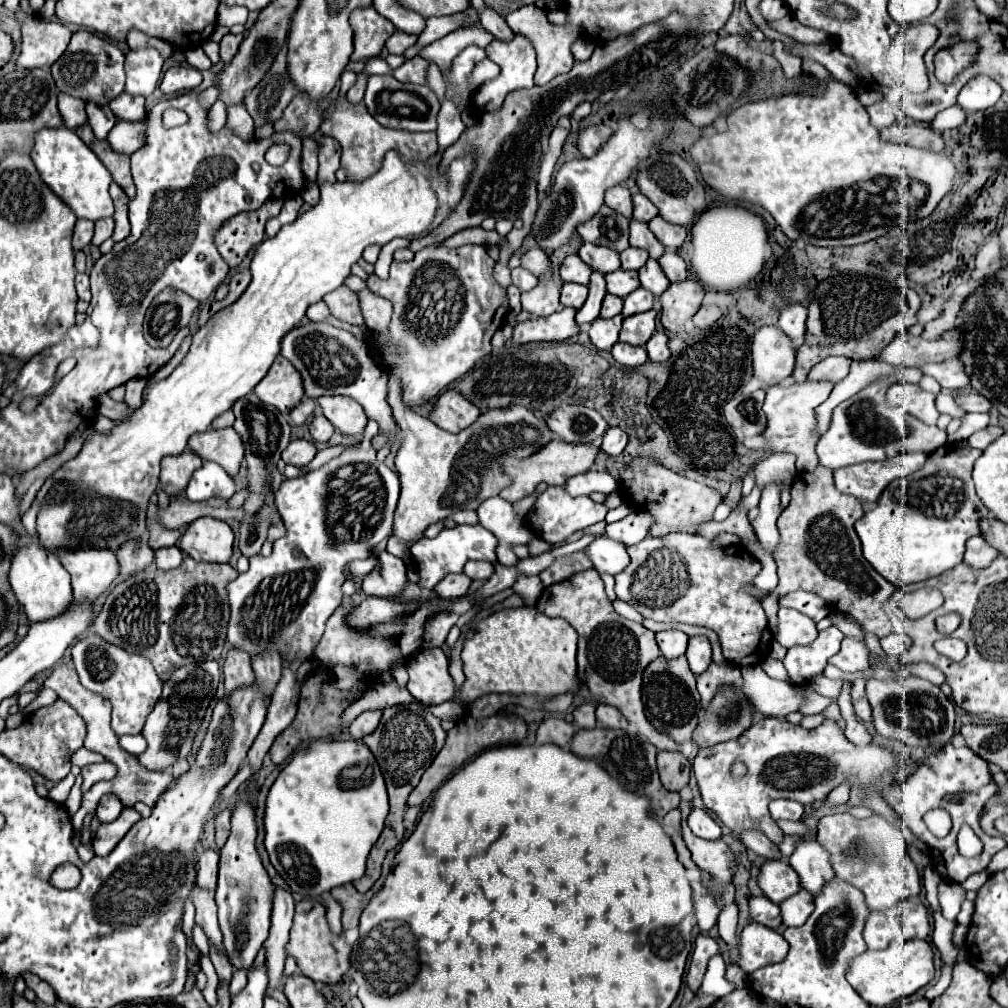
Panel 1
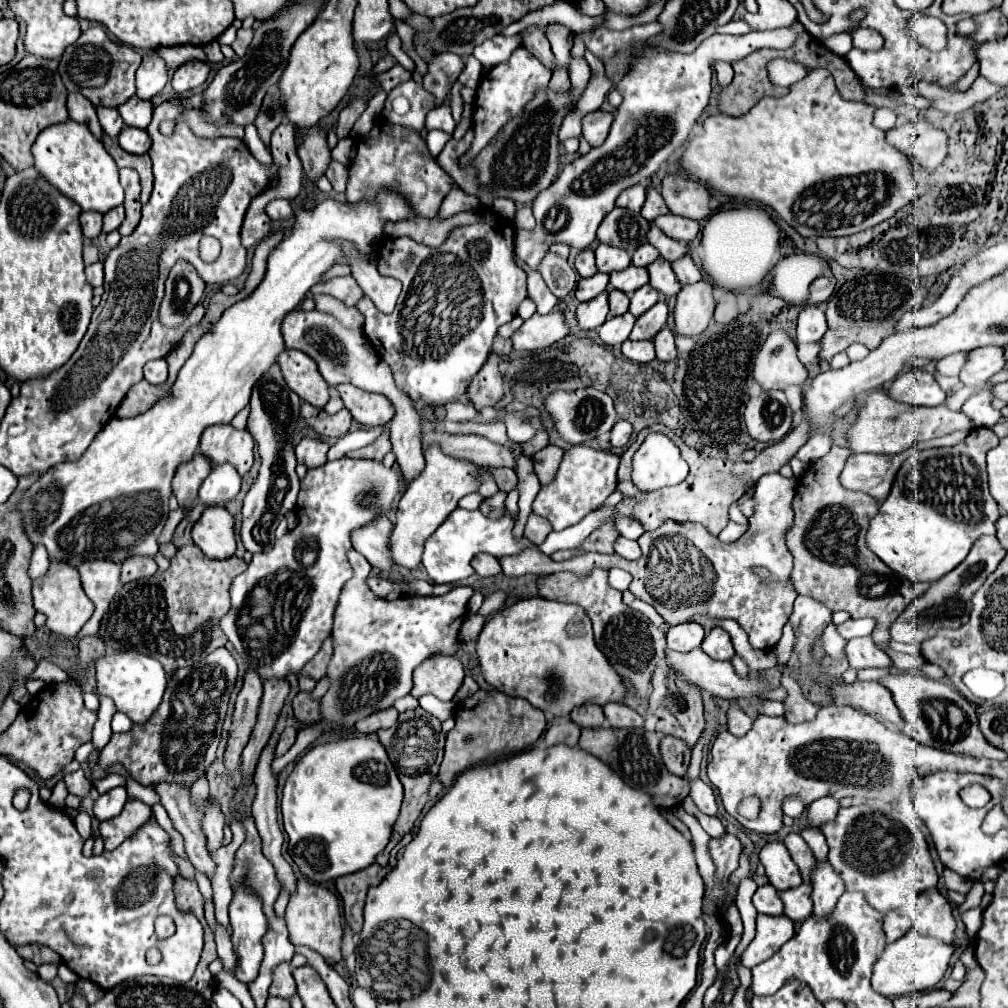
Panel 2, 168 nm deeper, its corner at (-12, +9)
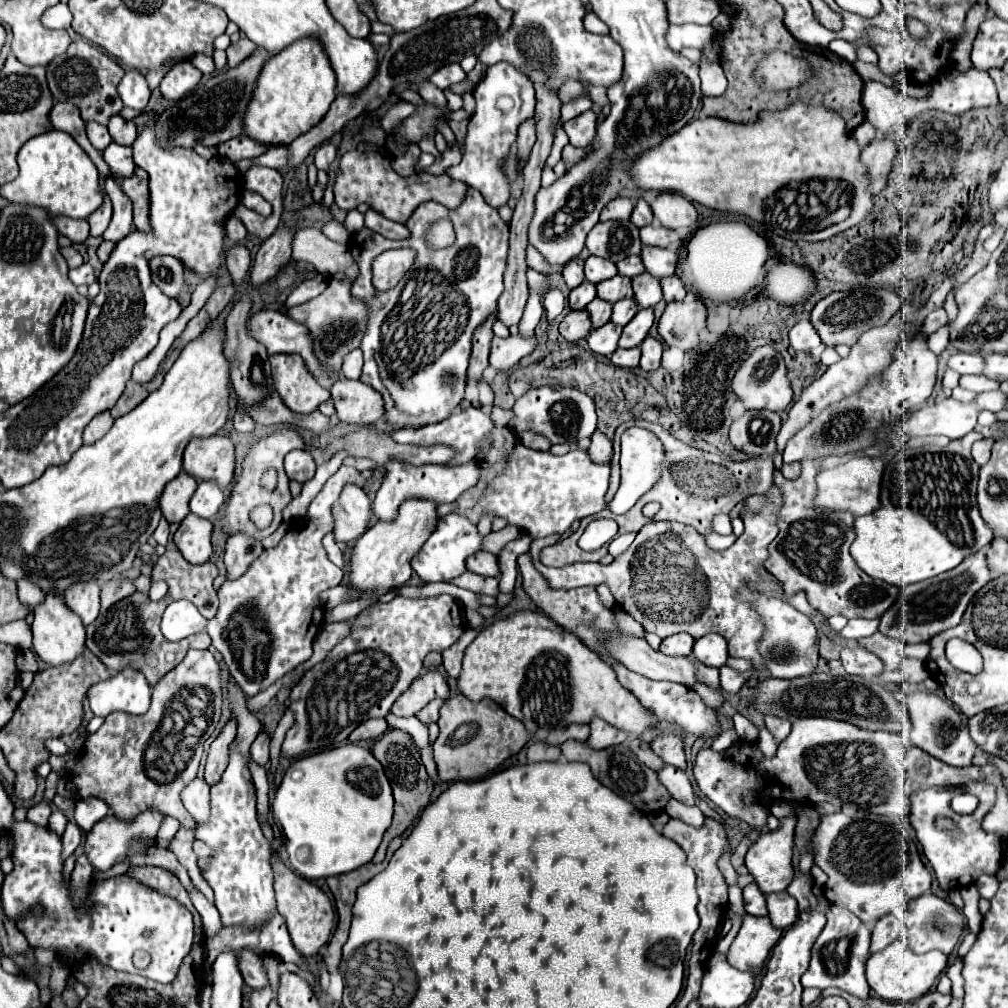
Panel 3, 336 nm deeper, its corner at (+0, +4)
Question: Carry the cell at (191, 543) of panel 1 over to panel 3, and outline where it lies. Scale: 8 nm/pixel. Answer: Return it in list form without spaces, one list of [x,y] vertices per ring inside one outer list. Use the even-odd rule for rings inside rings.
[[[190,513],[174,533],[174,543],[190,563],[206,563],[212,555],[212,523]]]

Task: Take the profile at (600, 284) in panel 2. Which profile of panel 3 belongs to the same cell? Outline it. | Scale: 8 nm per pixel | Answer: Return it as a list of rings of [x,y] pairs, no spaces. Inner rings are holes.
[[[584,281],[582,285],[578,285],[570,291],[568,305],[570,305],[570,309],[584,309],[594,297],[596,297],[596,285],[590,285],[588,281]]]

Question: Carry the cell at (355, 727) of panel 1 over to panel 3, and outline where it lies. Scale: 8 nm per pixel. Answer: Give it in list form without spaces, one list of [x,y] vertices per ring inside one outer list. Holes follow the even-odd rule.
[[[368,719],[364,723],[360,723],[352,733],[350,733],[350,741],[366,741],[366,739],[378,739],[384,731],[388,729],[386,719]]]

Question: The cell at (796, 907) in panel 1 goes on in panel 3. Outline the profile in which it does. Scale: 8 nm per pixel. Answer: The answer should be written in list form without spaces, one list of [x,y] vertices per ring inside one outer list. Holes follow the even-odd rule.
[[[786,891],[770,893],[770,895],[766,895],[766,903],[768,903],[768,917],[774,927],[786,929],[786,927],[794,925],[796,917],[798,917],[798,905],[796,905],[794,897],[790,897]]]

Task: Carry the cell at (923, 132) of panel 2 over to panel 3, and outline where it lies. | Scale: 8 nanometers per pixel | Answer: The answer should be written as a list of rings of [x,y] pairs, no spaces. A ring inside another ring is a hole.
[[[884,137],[880,141],[874,139],[870,145],[866,145],[862,149],[860,159],[868,165],[872,193],[880,193],[888,185],[888,177],[894,169],[896,155],[898,155],[898,145],[890,137]]]

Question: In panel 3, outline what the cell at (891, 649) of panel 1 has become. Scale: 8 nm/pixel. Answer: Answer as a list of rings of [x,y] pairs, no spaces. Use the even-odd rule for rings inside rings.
[[[978,551],[966,557],[962,565],[950,569],[950,573],[942,573],[942,577],[932,577],[930,581],[914,583],[902,589],[896,607],[890,607],[882,617],[878,631],[886,637],[898,639],[902,643],[924,643],[930,641],[934,635],[956,627],[962,621],[968,601],[972,595],[990,581],[990,569],[986,565],[986,553]]]

